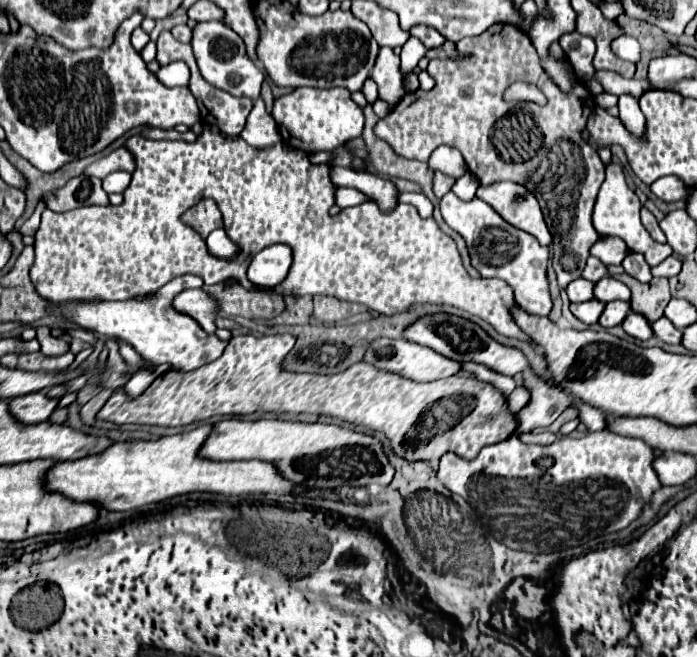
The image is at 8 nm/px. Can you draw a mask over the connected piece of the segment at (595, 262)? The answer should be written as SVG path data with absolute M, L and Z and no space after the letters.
M590 256L590 258L588 258L588 264L586 264L584 272L582 272L582 278L592 280L592 282L598 282L598 280L604 278L606 274L608 274L608 268L606 268L598 258Z

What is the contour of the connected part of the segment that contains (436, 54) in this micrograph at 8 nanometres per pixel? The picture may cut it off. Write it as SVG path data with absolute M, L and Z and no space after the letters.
M452 40L444 42L440 48L434 48L434 50L426 52L428 60L434 60L434 58L454 58L456 60L456 56L458 56L456 44L452 44Z

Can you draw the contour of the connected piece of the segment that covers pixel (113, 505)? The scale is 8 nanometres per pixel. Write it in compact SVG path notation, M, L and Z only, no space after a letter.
M202 424L196 430L190 430L186 434L174 434L160 440L148 440L148 442L116 442L104 454L94 454L76 462L56 462L54 468L48 472L46 486L48 490L62 492L64 496L78 500L78 502L96 502L104 510L134 510L144 504L162 502L180 494L190 492L212 492L212 494L226 494L226 496L238 496L238 494L288 494L298 496L298 484L284 478L282 472L272 464L264 460L240 460L240 462L216 462L200 456L200 450L204 442L208 440L208 434L212 432L210 424Z

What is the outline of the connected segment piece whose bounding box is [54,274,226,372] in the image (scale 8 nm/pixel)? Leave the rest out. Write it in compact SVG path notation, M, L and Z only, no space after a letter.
M184 274L168 284L164 284L160 290L144 296L144 298L128 298L128 300L68 300L56 304L56 316L60 316L66 322L72 322L74 326L92 330L100 336L116 338L118 342L130 344L144 360L152 364L172 364L176 370L188 372L196 370L198 366L204 366L208 362L214 362L222 356L226 342L220 342L218 336L206 334L200 324L184 314L174 310L174 296L188 288L202 288L202 278L194 274Z

